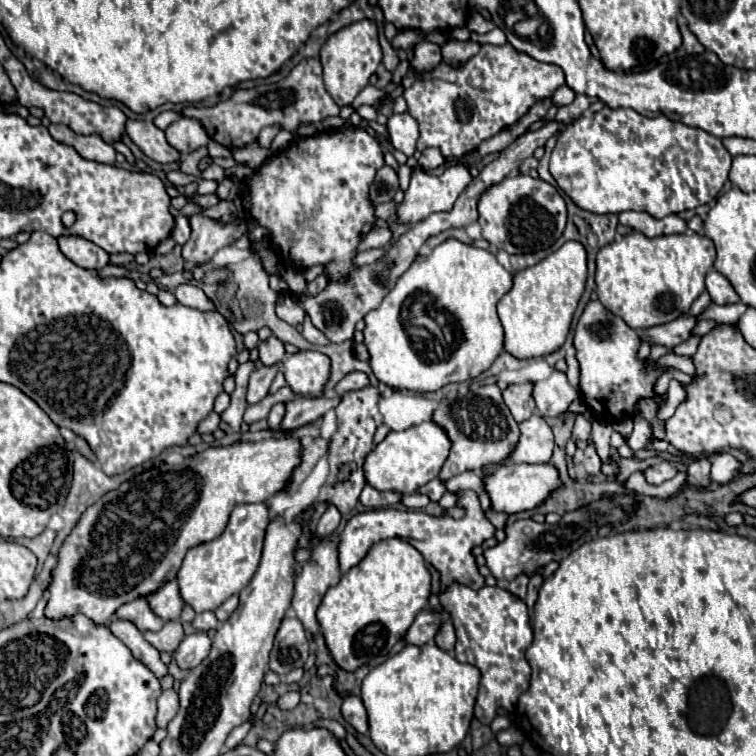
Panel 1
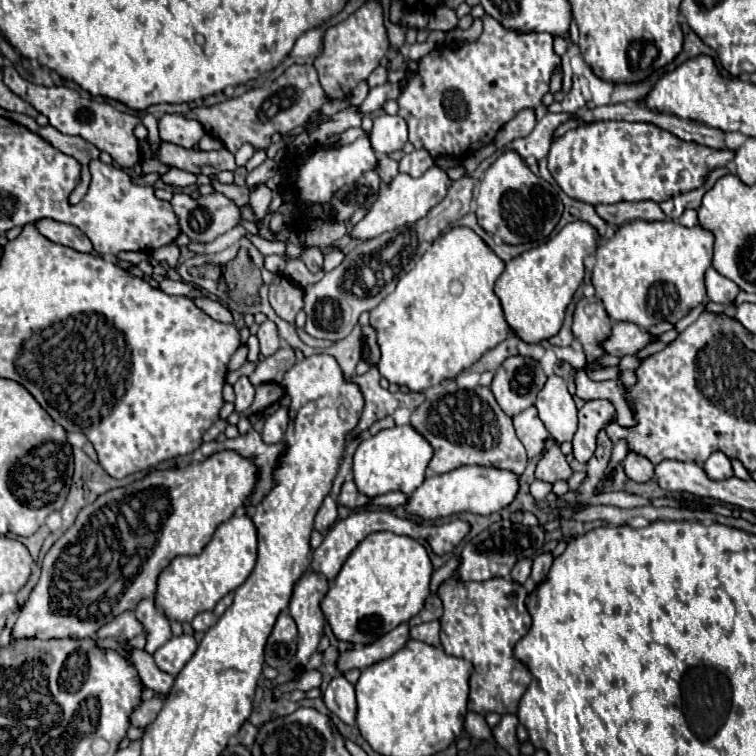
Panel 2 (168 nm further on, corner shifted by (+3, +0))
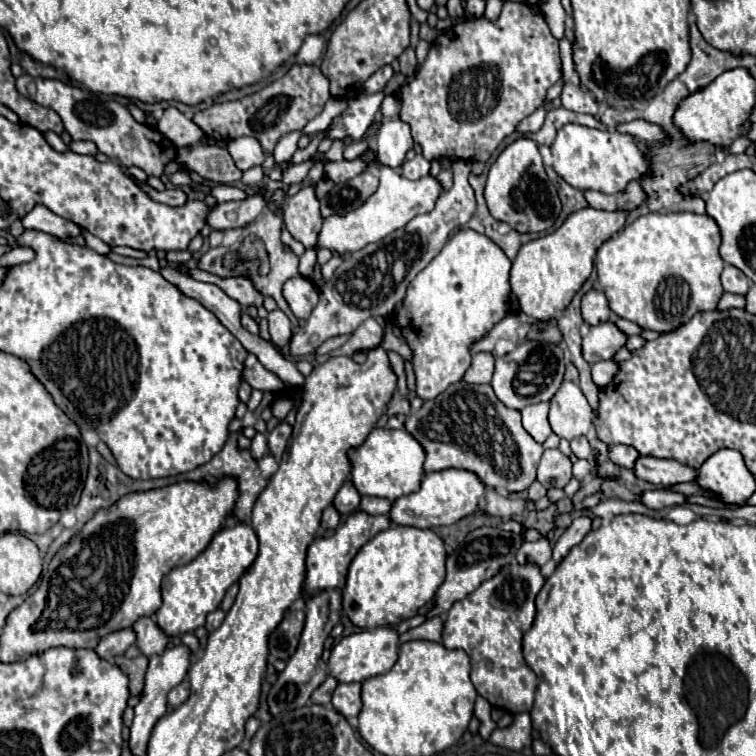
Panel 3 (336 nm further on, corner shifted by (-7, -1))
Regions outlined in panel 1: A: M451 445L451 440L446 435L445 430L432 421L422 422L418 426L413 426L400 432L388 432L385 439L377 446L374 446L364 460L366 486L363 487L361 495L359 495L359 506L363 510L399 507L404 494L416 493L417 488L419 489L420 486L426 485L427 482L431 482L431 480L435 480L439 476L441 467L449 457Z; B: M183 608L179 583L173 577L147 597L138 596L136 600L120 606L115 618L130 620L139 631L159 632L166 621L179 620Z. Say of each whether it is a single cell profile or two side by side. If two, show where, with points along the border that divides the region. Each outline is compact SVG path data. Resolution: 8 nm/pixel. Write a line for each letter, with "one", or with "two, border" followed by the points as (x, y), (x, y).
A: two, border (366, 484), (368, 483), (377, 489), (399, 491), (403, 494)
B: two, border (146, 597), (145, 599), (150, 609), (166, 620)

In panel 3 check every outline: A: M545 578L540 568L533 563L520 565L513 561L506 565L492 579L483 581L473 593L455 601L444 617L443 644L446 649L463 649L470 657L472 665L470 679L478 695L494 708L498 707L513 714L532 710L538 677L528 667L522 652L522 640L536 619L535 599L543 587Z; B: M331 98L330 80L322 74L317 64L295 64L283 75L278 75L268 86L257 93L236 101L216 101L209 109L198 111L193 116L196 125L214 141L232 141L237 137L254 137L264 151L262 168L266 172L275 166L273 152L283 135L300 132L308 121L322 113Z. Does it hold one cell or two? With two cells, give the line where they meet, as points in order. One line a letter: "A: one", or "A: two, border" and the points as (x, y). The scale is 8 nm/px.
A: one
B: one

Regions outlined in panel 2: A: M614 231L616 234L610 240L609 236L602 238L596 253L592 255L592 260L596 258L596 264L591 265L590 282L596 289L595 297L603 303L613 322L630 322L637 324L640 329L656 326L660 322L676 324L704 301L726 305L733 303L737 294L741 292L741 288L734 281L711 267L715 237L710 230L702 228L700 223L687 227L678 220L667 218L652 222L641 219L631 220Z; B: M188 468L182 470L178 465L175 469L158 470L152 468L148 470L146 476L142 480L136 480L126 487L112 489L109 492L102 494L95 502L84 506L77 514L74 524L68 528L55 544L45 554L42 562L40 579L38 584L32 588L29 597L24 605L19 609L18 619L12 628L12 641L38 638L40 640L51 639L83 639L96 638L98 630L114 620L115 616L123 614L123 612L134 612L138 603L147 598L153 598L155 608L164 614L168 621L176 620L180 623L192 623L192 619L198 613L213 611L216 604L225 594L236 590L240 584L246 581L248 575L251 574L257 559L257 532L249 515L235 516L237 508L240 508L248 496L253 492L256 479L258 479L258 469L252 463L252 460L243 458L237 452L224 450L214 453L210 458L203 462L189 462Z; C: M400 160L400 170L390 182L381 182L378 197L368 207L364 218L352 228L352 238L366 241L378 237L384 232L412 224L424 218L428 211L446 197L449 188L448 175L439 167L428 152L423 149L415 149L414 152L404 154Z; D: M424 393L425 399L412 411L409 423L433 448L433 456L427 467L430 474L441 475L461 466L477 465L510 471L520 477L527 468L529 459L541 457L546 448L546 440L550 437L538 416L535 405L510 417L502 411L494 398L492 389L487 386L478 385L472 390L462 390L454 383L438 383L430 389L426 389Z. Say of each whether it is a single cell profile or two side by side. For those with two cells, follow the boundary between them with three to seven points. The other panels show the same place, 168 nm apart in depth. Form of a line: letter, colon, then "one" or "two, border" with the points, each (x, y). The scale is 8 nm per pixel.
A: two, border (710, 266), (704, 272), (707, 300)
B: two, border (234, 516), (226, 519), (213, 532), (198, 553), (176, 555), (157, 575), (153, 597)
C: two, border (434, 166), (432, 165), (421, 175), (415, 177), (406, 173), (400, 173)
D: two, border (513, 417), (512, 424), (515, 435), (525, 449), (528, 459)

